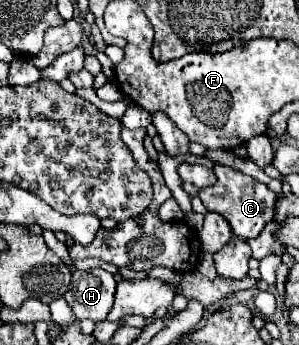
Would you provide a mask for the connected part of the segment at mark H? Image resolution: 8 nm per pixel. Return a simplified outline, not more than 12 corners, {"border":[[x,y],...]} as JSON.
{"border":[[94,268],[72,272],[64,300],[78,320],[106,320],[116,280]]}

